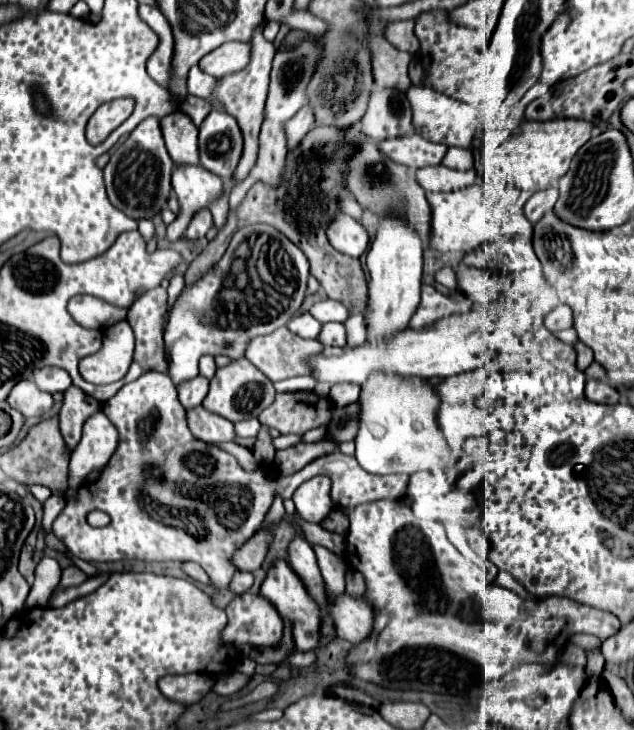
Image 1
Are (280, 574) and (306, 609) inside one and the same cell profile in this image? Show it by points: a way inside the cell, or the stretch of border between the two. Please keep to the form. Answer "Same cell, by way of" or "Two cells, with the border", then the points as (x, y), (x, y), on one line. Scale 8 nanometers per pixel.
Same cell, by way of (290, 579)

